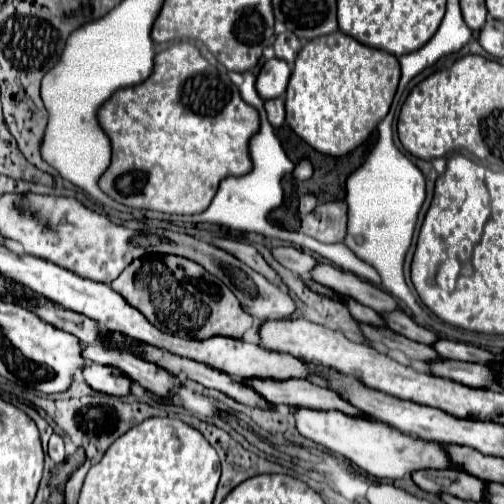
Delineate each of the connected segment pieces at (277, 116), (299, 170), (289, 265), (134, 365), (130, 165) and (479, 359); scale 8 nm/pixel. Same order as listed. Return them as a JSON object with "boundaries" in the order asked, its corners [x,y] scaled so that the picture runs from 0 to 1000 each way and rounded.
{"boundaries":[[[[542,194],[542,198],[530,198],[526,202],[526,222],[530,222],[530,234],[538,242],[538,250],[554,254],[565,238],[565,214],[562,214],[562,194]]],[[[601,313],[601,317],[597,317],[589,329],[585,329],[581,349],[585,349],[589,357],[613,357],[613,353],[621,349],[621,329],[617,329],[617,321]]],[[[550,488],[538,496],[542,512],[562,524],[569,536],[585,540],[585,544],[597,544],[601,552],[613,548],[613,536],[625,528],[625,512],[605,504],[601,496],[589,496],[589,492],[577,492],[577,488]]],[[[196,683],[165,687],[165,706],[173,706],[173,714],[181,718],[240,730],[248,746],[260,746],[264,758],[280,762],[284,770],[292,770],[315,790],[339,790],[347,770],[355,766],[355,754],[347,742],[331,738],[327,730],[296,714],[276,714],[276,706],[220,706],[220,698],[204,698]]],[[[351,83],[327,99],[319,99],[312,111],[308,111],[308,131],[304,131],[304,143],[300,151],[272,167],[272,171],[260,171],[260,175],[244,175],[244,179],[232,179],[200,214],[196,214],[196,250],[204,254],[204,262],[216,270],[220,278],[220,294],[224,294],[224,310],[220,310],[220,325],[216,333],[204,341],[204,349],[196,353],[196,373],[216,389],[224,393],[228,401],[244,405],[244,409],[256,409],[256,413],[288,413],[288,417],[308,417],[308,421],[331,421],[331,425],[395,425],[403,417],[411,417],[411,409],[419,405],[427,381],[431,381],[431,369],[442,353],[450,349],[474,349],[474,345],[486,345],[490,337],[498,337],[498,317],[494,317],[494,302],[490,302],[490,282],[494,274],[510,262],[514,254],[514,226],[506,214],[498,214],[494,206],[482,202],[482,194],[474,190],[474,179],[470,171],[454,159],[450,143],[435,131],[423,131],[411,115],[403,115],[395,107],[395,95],[379,83]]],[[[871,671],[859,683],[859,694],[875,710],[899,710],[899,714],[919,714],[919,718],[946,718],[946,722],[982,722],[982,718],[994,718],[990,710],[974,706],[970,698],[962,698],[962,694],[938,687],[938,683],[883,675],[883,671]]]]}

